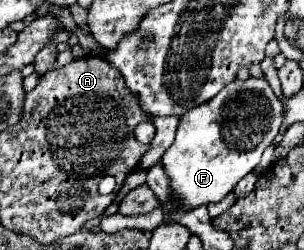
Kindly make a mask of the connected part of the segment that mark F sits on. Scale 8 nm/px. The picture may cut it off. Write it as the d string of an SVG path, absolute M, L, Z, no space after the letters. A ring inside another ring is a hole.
M265 78L233 80L215 98L195 106L181 116L173 146L161 164L171 178L175 200L185 208L197 208L223 200L235 184L249 174L261 160L263 150L273 142L283 120L281 100Z

